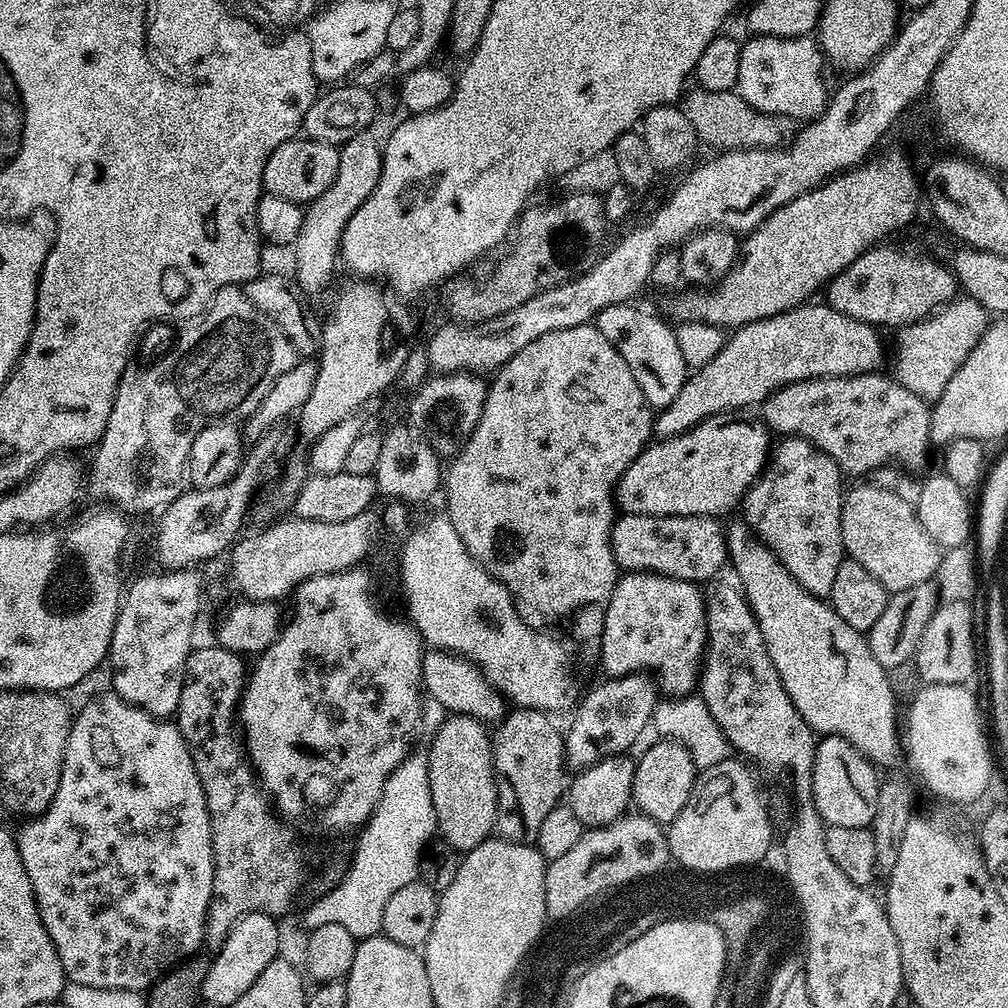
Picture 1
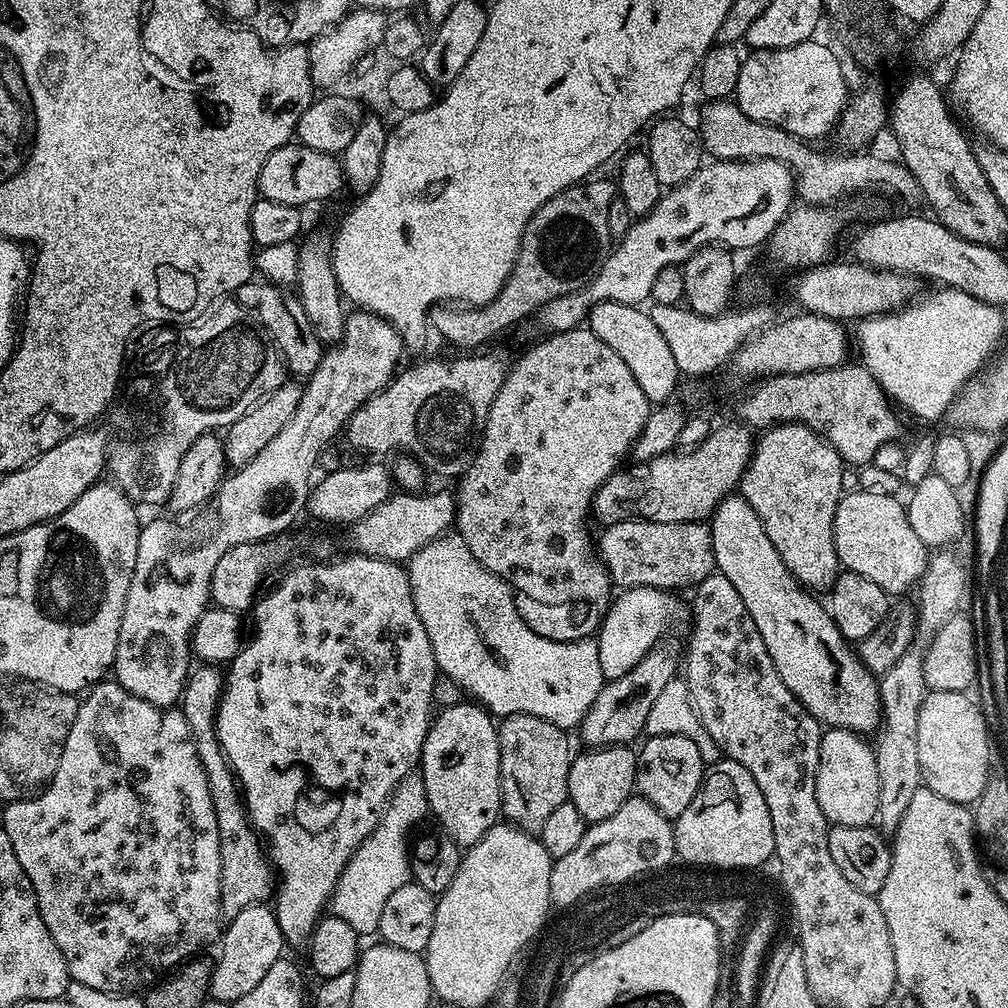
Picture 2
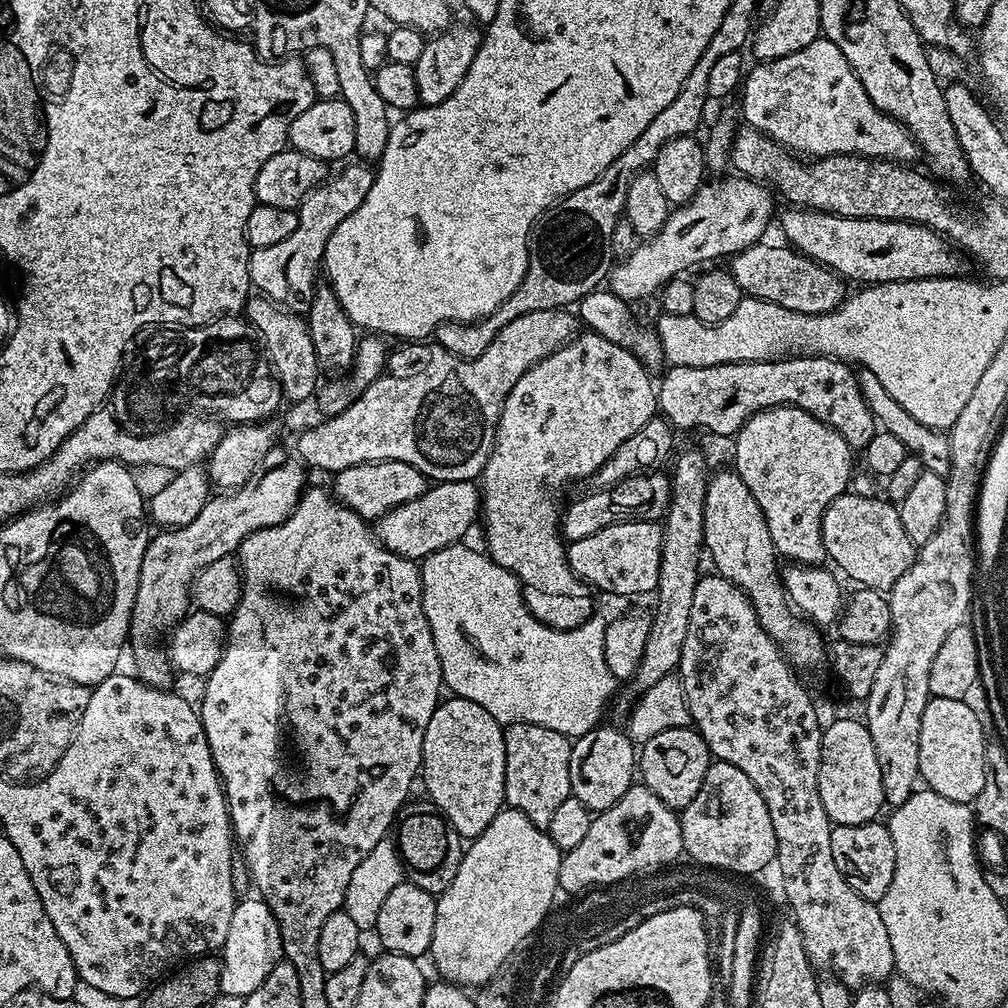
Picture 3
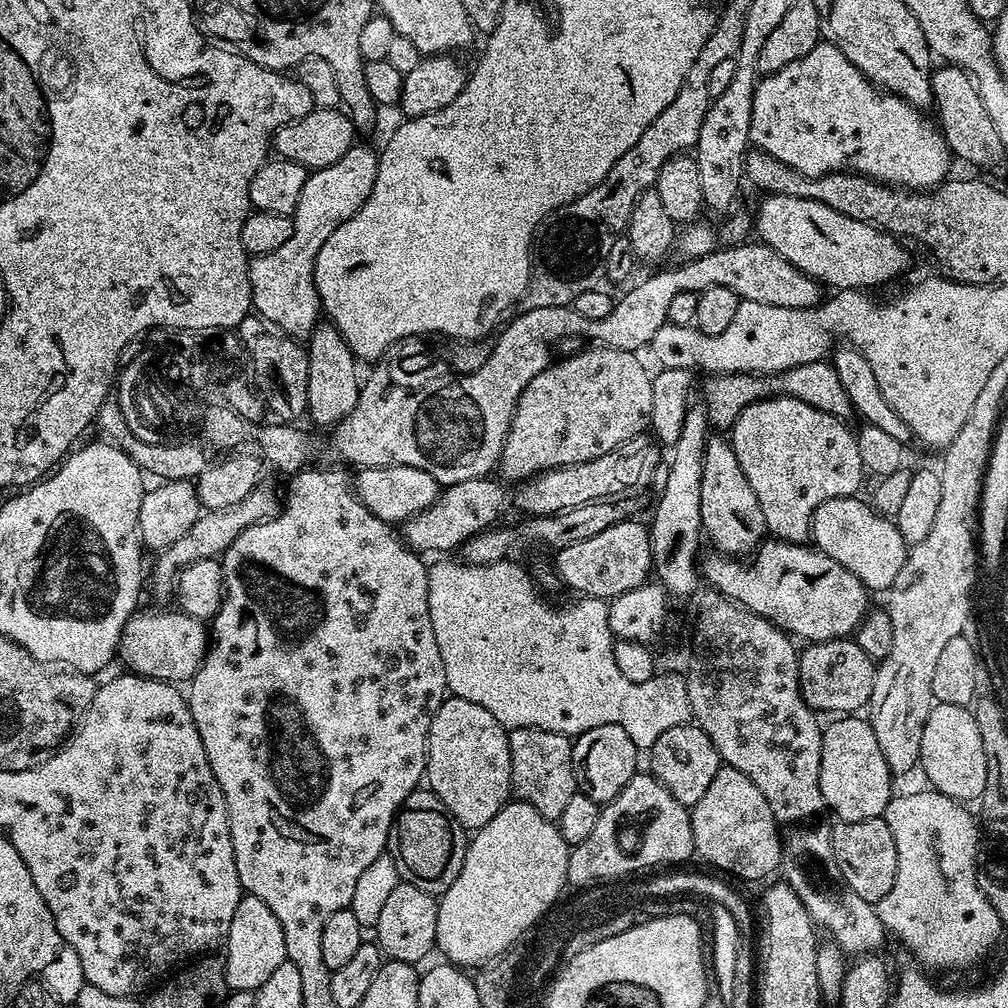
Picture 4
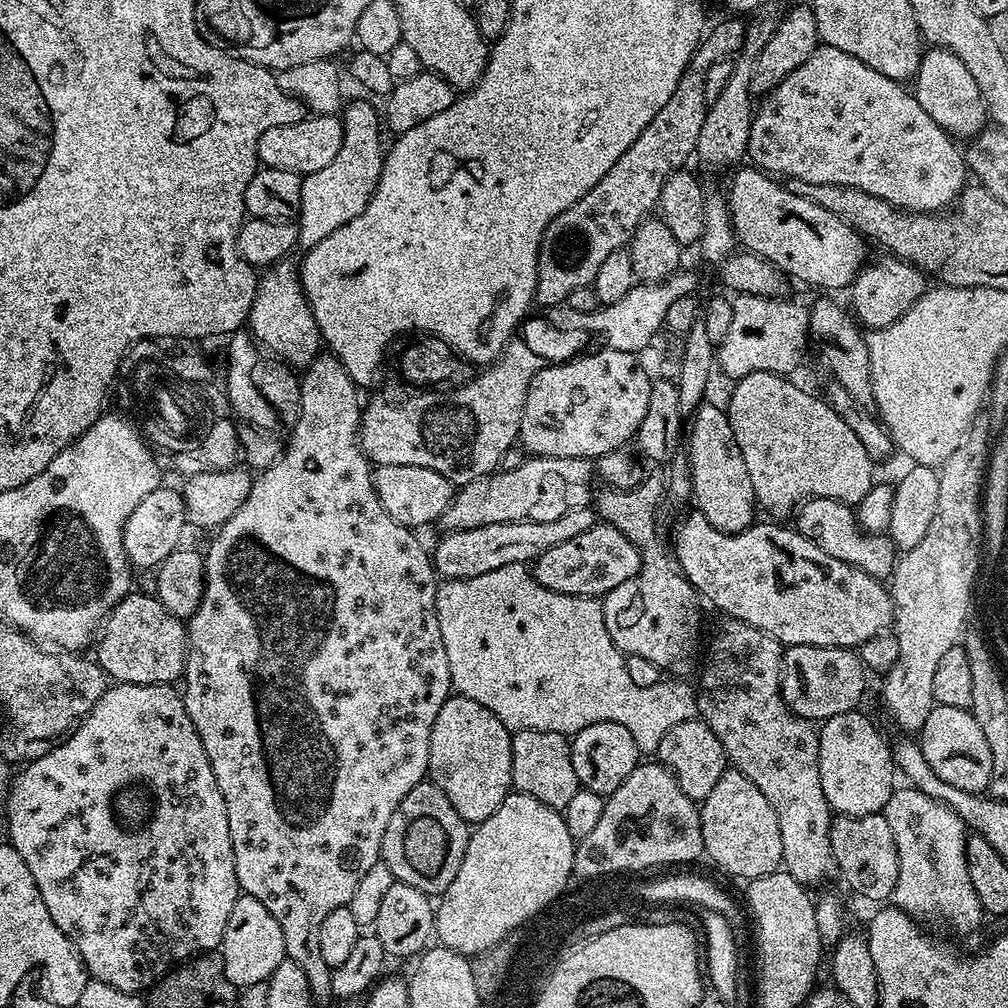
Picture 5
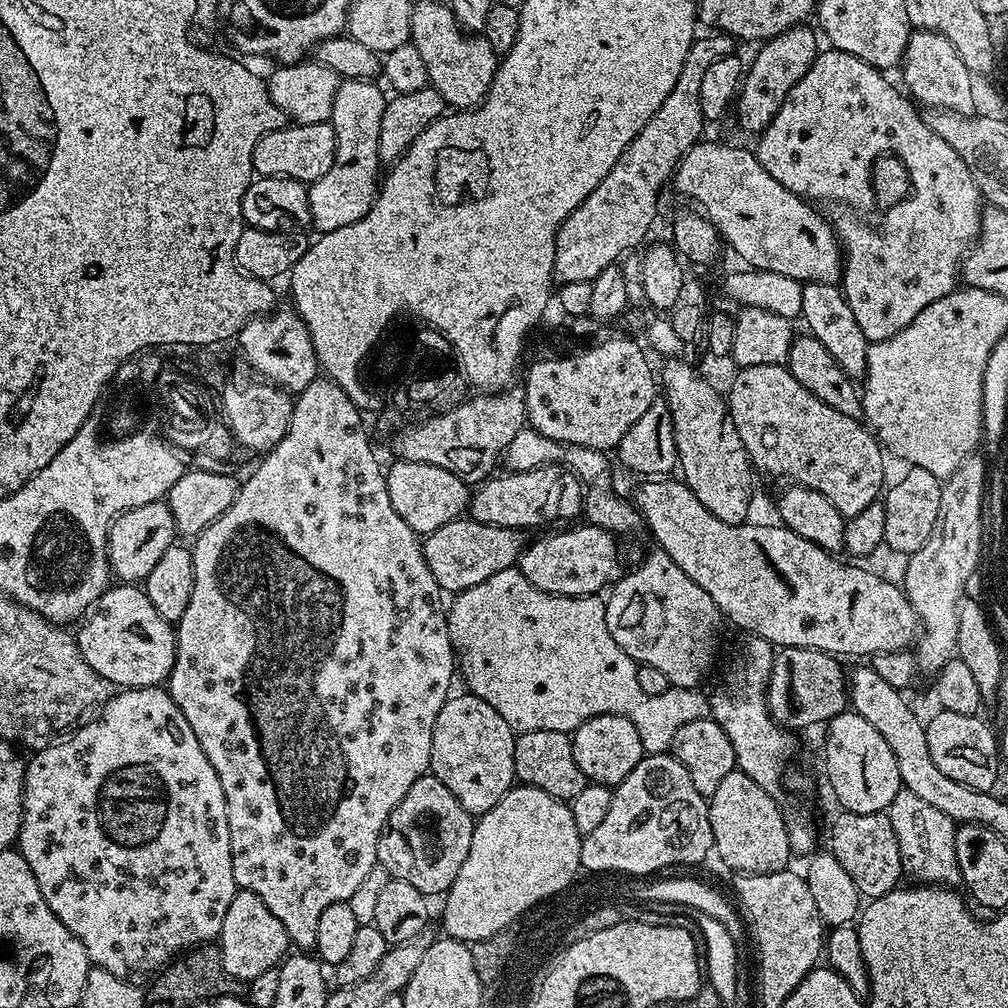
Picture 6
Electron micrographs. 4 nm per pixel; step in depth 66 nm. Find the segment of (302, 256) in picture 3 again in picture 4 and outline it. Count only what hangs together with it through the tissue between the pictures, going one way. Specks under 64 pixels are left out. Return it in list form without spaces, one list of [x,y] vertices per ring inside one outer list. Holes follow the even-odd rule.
[[[353,143],[352,148],[346,150],[346,154],[342,154],[342,158],[338,158],[338,162],[325,168],[317,168],[306,178],[306,186],[302,186],[302,194],[298,194],[298,206],[291,215],[294,222],[294,234],[290,234],[287,242],[278,246],[278,250],[274,250],[270,254],[262,254],[249,259],[248,277],[252,287],[252,307],[255,315],[259,316],[261,320],[265,320],[275,331],[283,335],[307,338],[316,329],[322,316],[320,295],[314,282],[314,266],[318,250],[322,250],[322,246],[326,246],[326,238],[330,238],[330,234],[334,234],[334,230],[338,230],[338,226],[342,226],[342,222],[346,222],[351,216],[358,214],[358,210],[366,202],[366,198],[370,198],[370,194],[374,190],[374,182],[380,165],[378,152],[375,147],[367,148],[366,145],[360,143]]]

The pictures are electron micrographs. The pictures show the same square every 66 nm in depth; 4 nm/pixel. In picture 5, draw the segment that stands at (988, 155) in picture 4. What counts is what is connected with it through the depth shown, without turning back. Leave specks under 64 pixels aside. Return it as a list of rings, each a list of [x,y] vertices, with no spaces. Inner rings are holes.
[[[935,46],[927,49],[921,55],[919,70],[914,77],[915,84],[914,95],[918,98],[919,105],[950,136],[968,140],[985,129],[988,115],[981,91],[971,77],[970,70],[954,53]]]

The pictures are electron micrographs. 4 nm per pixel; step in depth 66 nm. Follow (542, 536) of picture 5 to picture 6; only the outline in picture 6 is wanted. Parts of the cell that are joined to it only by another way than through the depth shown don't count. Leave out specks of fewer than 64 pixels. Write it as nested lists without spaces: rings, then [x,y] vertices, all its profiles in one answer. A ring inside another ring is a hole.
[[[471,518],[451,520],[423,537],[424,561],[440,589],[455,594],[478,586],[478,582],[486,582],[498,570],[513,567],[526,547],[526,540],[520,536],[523,535],[517,529],[483,524]]]

